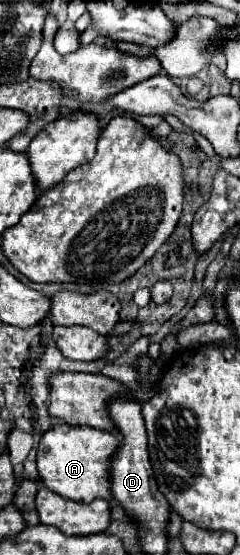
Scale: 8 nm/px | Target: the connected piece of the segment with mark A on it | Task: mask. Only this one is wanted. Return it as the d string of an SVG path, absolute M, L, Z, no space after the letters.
M58 423L52 429L48 429L40 439L40 449L36 455L36 467L40 473L38 481L40 485L48 487L50 491L56 491L64 499L90 503L92 499L102 497L112 503L108 483L108 459L116 451L116 447L118 439L108 431L86 425Z

